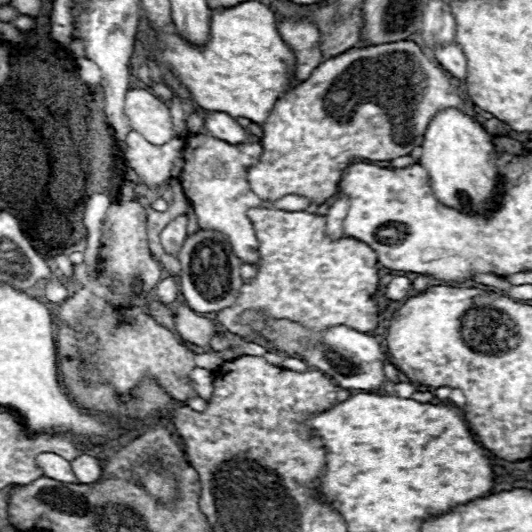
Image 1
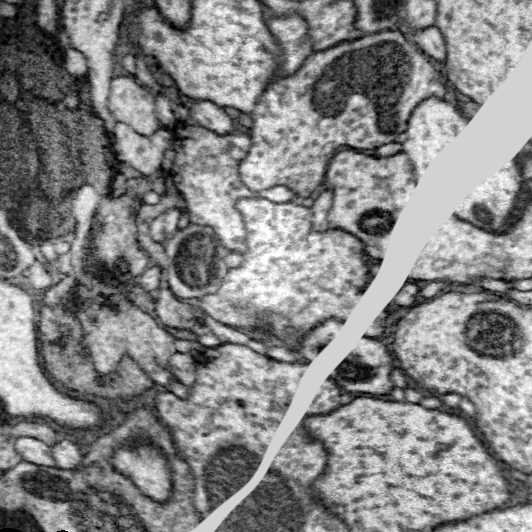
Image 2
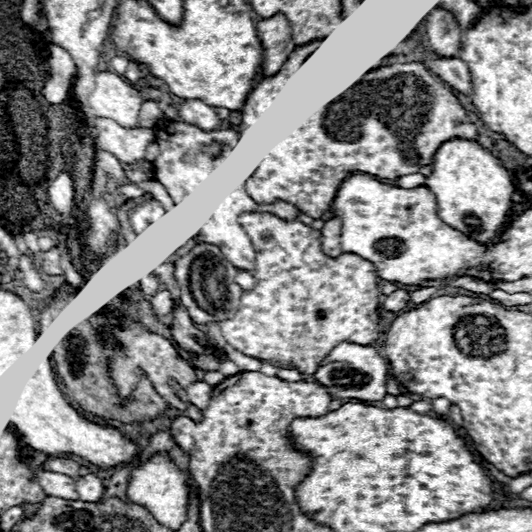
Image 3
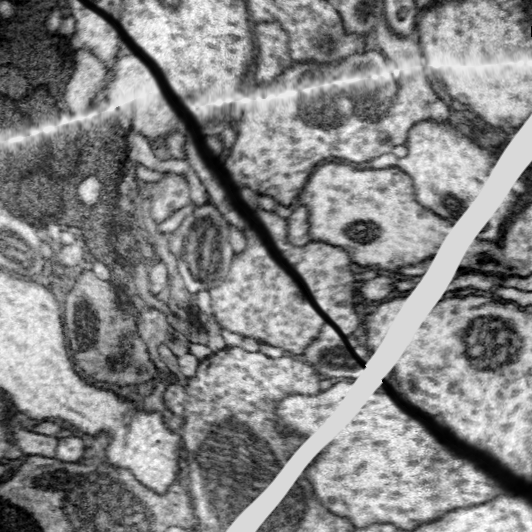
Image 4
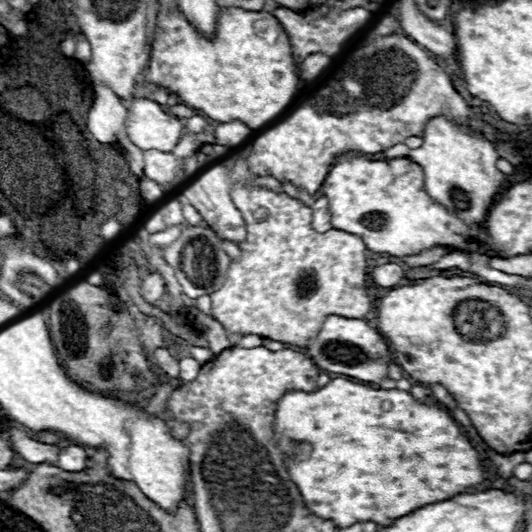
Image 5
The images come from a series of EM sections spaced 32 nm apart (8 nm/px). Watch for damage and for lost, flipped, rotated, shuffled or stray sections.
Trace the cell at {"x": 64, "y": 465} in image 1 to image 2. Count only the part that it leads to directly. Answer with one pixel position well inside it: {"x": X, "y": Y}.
{"x": 33, "y": 451}

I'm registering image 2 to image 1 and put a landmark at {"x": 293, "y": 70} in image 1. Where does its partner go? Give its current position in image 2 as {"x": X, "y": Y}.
{"x": 281, "y": 61}

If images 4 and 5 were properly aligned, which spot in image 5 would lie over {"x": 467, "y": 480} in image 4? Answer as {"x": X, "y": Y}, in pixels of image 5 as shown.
{"x": 431, "y": 477}

